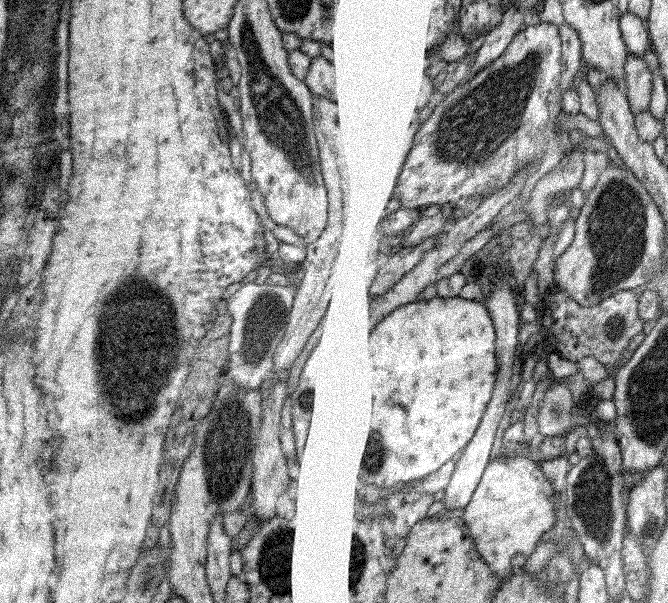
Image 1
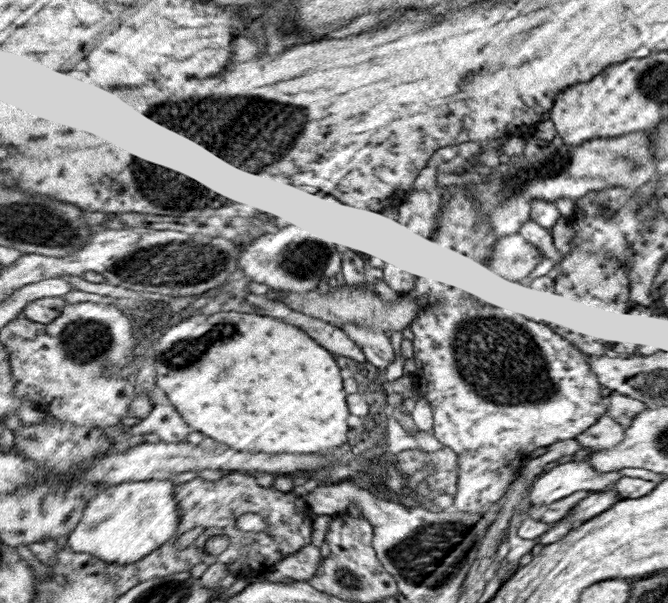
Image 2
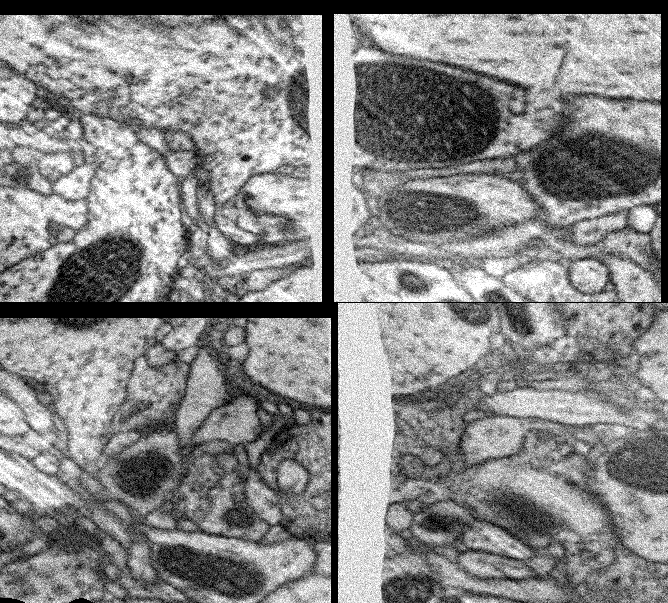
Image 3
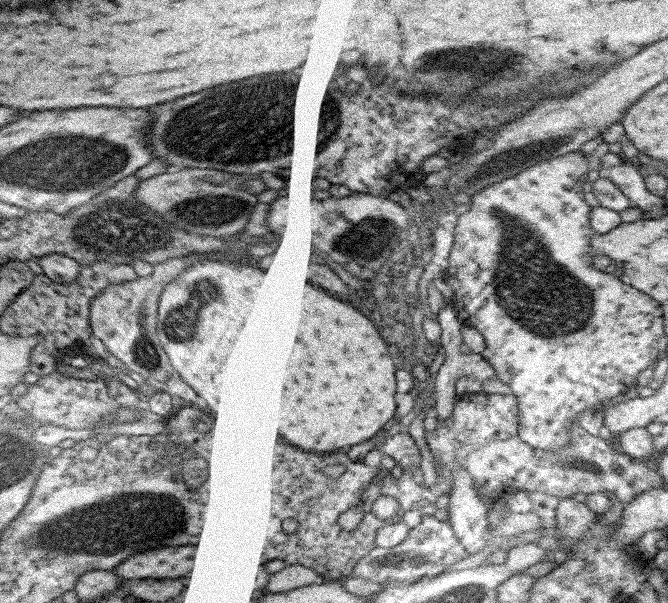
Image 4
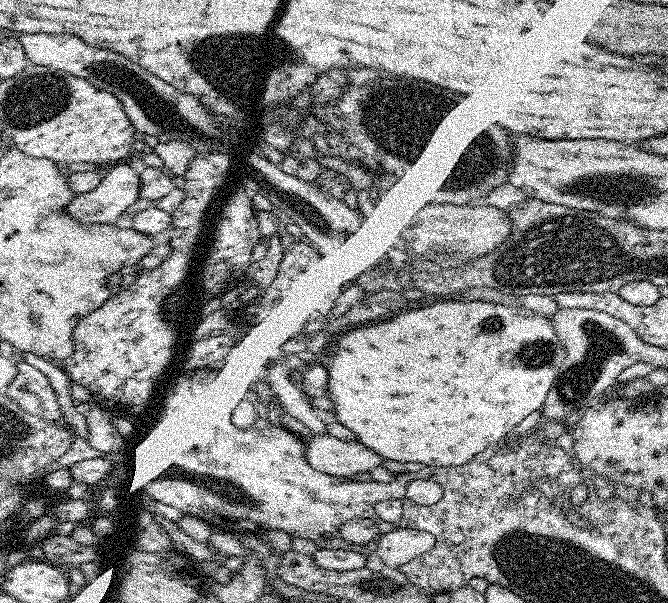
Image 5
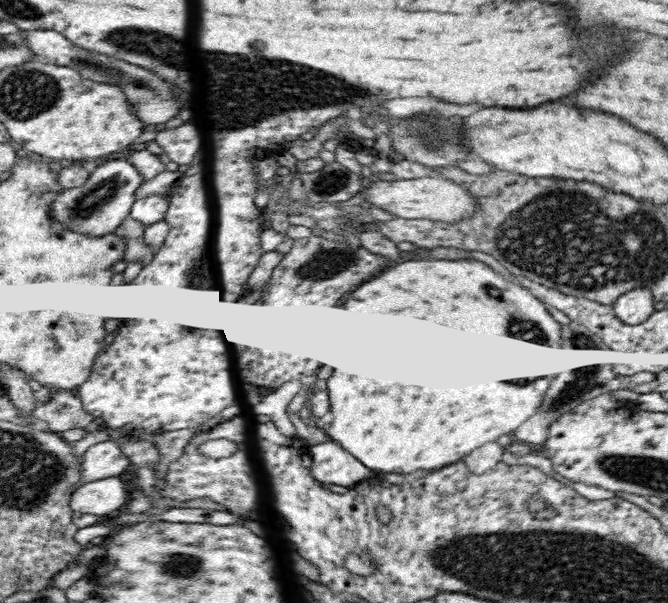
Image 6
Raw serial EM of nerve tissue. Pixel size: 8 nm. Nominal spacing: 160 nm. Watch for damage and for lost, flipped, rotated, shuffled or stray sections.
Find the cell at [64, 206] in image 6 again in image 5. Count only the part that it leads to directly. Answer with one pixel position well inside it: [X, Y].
[102, 206]

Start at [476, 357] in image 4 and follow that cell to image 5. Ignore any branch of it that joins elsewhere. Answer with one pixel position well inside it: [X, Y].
[199, 354]

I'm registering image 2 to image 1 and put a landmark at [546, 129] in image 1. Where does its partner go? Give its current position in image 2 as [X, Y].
[512, 440]

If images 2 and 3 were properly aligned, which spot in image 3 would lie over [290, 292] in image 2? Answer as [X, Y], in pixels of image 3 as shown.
[301, 243]

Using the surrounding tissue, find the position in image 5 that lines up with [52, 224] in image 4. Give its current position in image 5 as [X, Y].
[636, 249]

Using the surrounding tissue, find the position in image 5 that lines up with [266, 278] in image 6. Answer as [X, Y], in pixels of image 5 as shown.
[254, 271]

